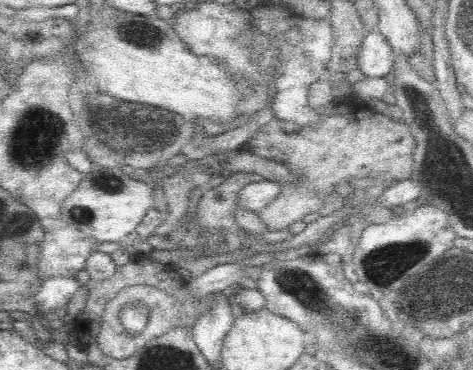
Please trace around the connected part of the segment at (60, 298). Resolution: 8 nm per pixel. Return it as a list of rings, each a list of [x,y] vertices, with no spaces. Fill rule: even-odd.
[[[52,276],[46,282],[42,282],[38,294],[34,296],[38,310],[44,314],[54,314],[58,310],[62,310],[64,306],[68,306],[72,294],[78,290],[78,282],[76,278],[70,276]]]

